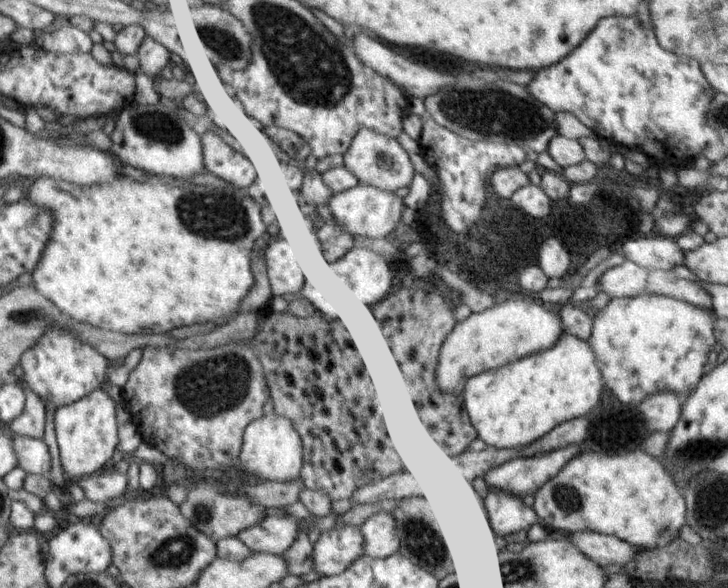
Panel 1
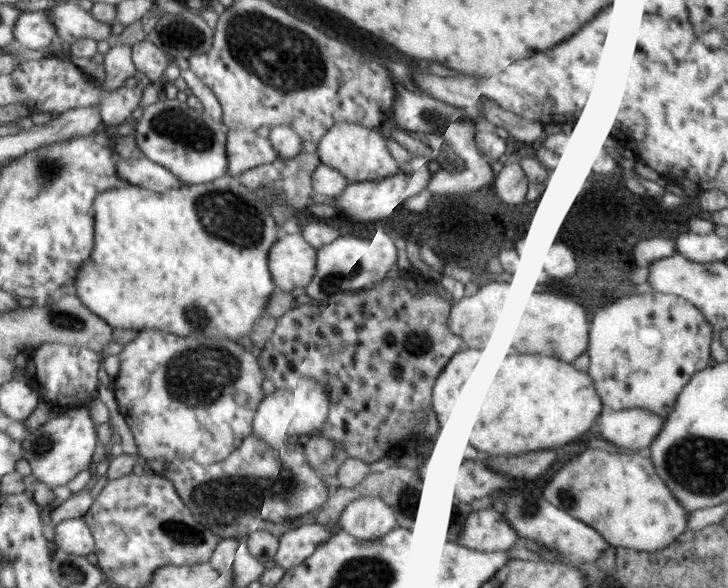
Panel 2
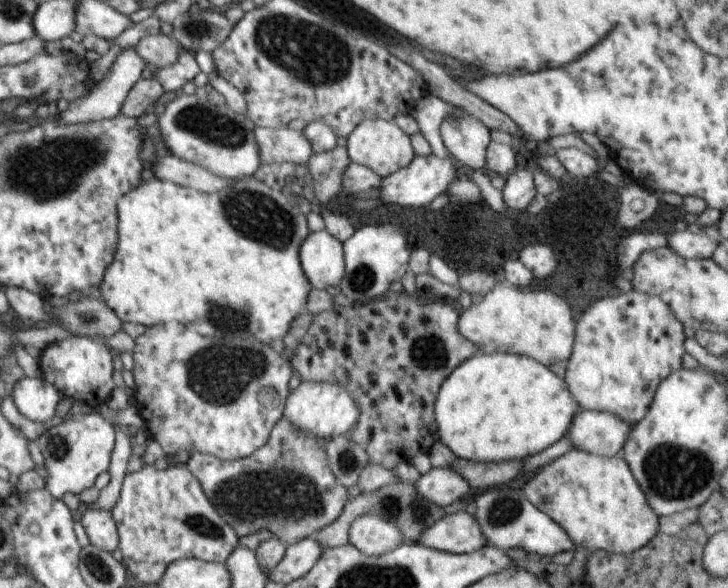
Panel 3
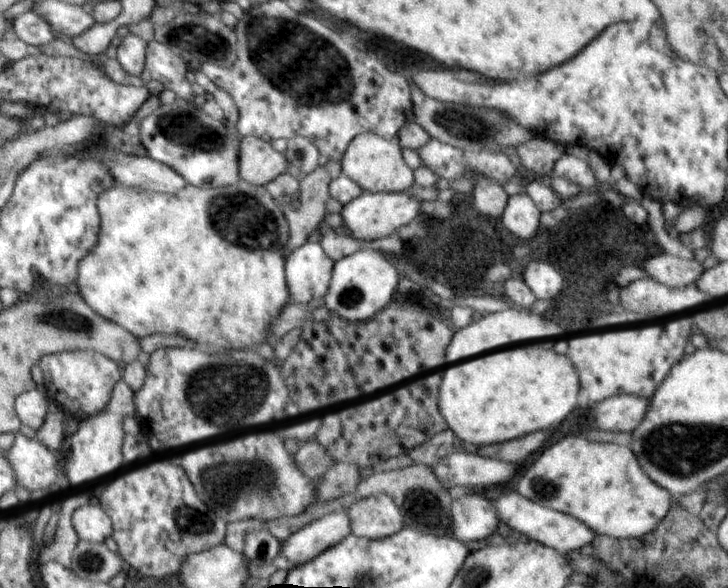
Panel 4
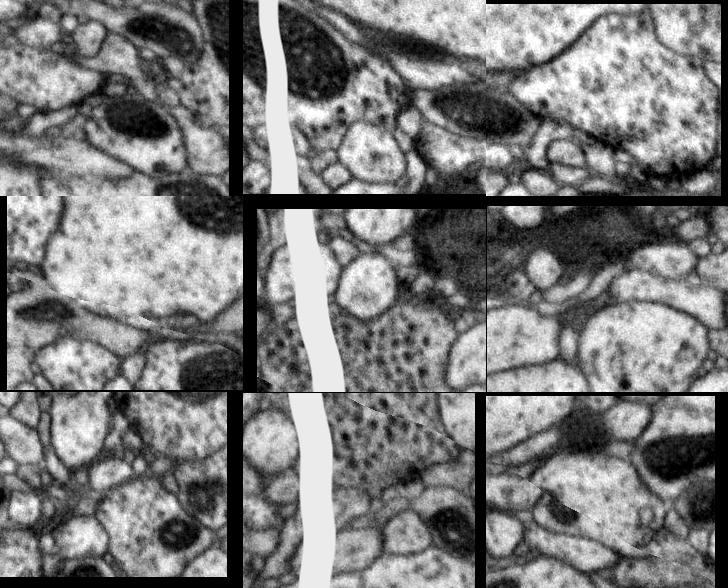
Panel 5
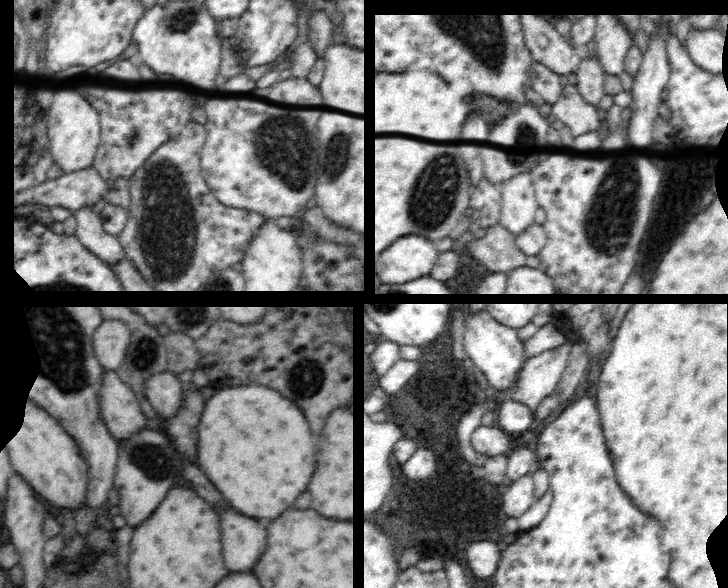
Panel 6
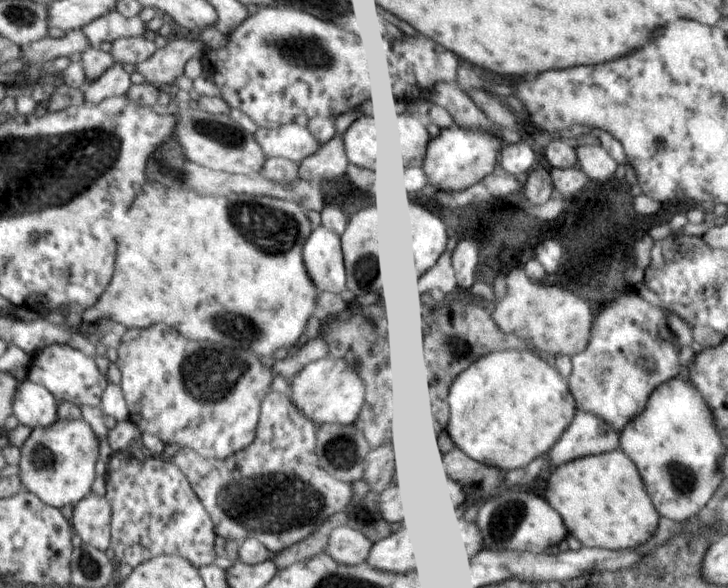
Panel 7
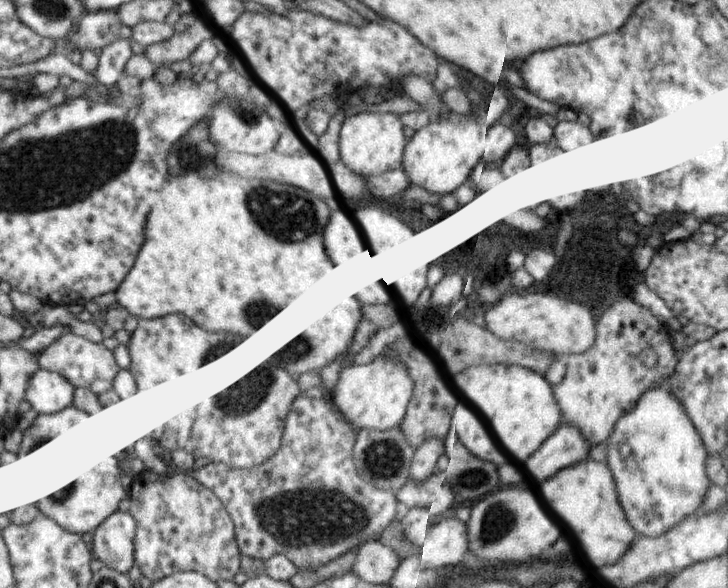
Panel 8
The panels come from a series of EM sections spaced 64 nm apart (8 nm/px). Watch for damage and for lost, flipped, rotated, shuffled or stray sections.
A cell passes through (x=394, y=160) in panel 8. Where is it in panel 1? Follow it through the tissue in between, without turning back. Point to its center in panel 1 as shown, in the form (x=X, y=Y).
(x=379, y=161)

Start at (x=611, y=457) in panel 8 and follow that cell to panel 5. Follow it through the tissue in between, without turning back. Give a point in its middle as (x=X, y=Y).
(x=697, y=431)

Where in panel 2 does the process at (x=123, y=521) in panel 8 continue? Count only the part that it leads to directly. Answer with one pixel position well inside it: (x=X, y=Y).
(x=71, y=536)

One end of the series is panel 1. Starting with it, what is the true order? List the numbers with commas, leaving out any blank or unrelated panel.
1, 5, 4, 2, 3, 6, 7, 8

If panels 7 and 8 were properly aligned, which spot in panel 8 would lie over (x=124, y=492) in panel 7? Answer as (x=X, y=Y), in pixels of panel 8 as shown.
(x=148, y=513)

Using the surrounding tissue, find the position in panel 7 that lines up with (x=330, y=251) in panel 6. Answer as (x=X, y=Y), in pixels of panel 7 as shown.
(x=314, y=341)

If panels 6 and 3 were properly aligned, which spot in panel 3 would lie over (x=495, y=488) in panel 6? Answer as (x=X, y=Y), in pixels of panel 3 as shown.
(x=569, y=186)

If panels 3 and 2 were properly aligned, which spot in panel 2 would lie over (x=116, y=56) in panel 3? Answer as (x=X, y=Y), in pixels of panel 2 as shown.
(x=107, y=62)

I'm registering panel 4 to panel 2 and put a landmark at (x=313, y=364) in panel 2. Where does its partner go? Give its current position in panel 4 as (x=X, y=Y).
(x=332, y=395)

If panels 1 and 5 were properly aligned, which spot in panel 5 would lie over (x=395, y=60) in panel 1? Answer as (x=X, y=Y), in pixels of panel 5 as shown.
(x=390, y=56)

